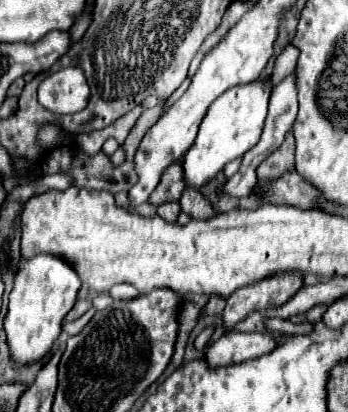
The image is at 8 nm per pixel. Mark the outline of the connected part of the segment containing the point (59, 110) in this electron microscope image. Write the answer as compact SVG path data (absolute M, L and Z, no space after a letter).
M70 65L51 74L49 84L39 86L39 102L53 114L73 114L83 110L89 102L89 86L83 70Z

